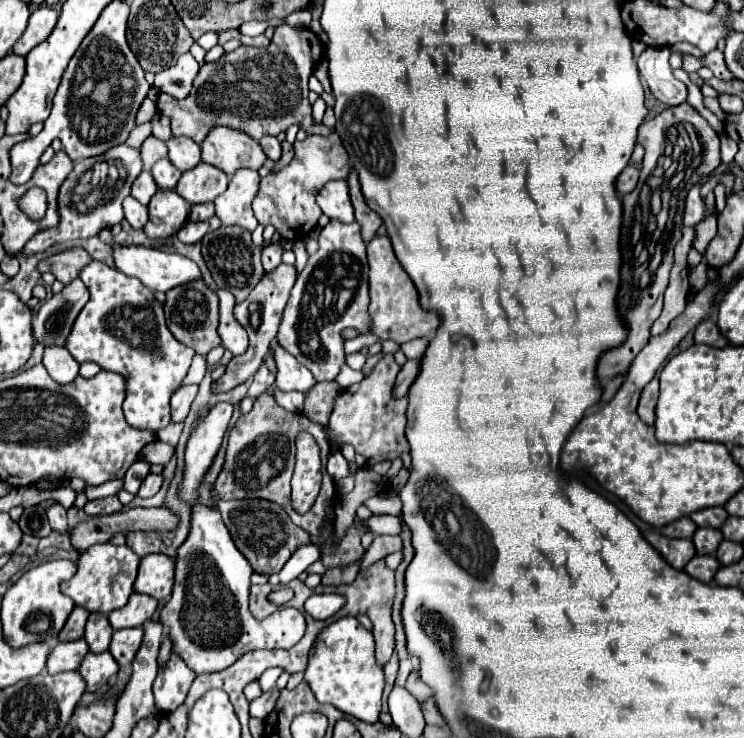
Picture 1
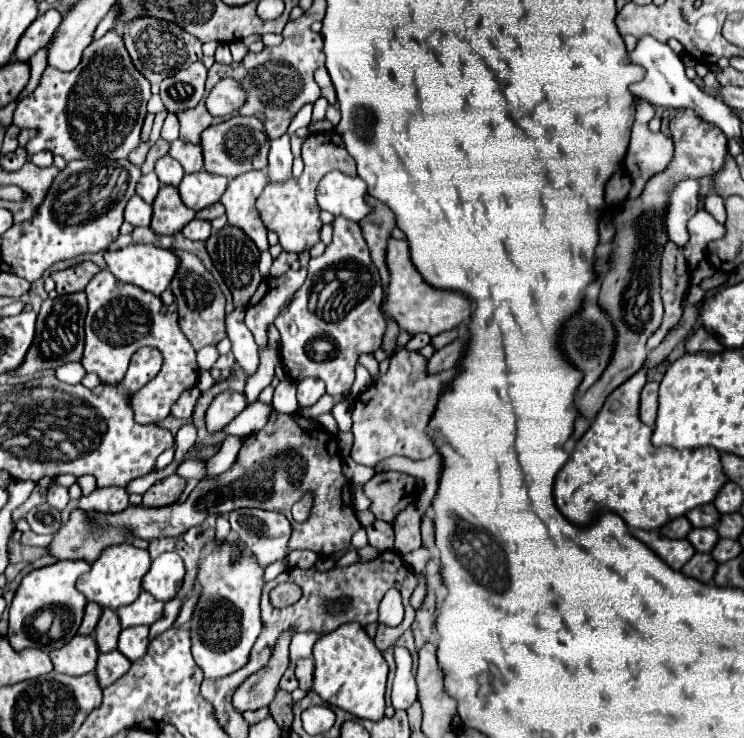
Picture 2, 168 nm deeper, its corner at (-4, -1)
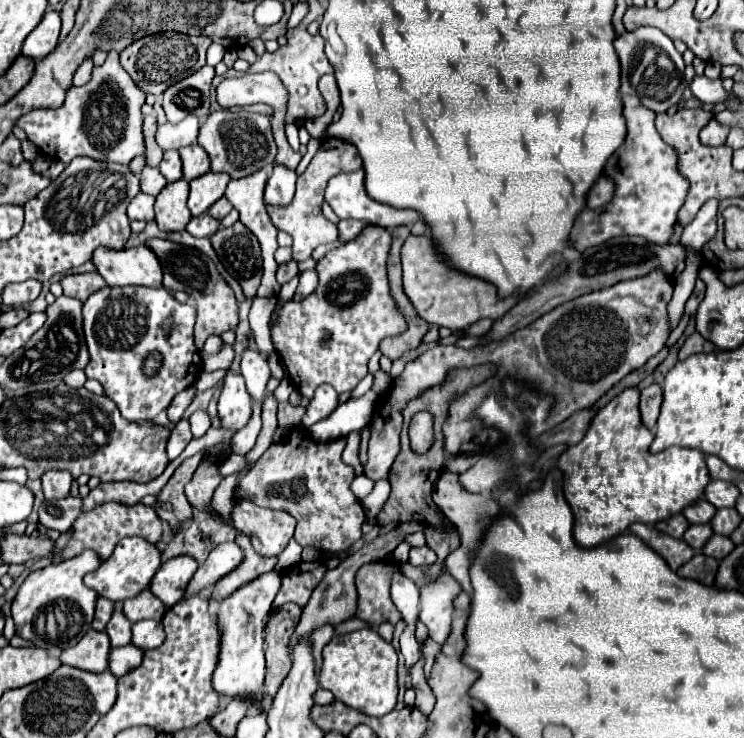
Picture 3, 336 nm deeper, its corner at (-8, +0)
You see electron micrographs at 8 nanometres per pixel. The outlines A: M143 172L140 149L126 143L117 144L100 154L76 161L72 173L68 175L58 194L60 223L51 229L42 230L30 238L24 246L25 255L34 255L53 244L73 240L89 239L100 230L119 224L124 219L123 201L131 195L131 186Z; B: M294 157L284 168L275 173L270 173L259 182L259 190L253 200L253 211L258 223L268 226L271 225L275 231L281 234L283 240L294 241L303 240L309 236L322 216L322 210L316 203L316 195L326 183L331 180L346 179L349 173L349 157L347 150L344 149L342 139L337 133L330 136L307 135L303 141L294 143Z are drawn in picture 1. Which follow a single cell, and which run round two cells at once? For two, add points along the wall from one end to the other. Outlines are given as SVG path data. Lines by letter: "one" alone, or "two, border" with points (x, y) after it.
A: one
B: one

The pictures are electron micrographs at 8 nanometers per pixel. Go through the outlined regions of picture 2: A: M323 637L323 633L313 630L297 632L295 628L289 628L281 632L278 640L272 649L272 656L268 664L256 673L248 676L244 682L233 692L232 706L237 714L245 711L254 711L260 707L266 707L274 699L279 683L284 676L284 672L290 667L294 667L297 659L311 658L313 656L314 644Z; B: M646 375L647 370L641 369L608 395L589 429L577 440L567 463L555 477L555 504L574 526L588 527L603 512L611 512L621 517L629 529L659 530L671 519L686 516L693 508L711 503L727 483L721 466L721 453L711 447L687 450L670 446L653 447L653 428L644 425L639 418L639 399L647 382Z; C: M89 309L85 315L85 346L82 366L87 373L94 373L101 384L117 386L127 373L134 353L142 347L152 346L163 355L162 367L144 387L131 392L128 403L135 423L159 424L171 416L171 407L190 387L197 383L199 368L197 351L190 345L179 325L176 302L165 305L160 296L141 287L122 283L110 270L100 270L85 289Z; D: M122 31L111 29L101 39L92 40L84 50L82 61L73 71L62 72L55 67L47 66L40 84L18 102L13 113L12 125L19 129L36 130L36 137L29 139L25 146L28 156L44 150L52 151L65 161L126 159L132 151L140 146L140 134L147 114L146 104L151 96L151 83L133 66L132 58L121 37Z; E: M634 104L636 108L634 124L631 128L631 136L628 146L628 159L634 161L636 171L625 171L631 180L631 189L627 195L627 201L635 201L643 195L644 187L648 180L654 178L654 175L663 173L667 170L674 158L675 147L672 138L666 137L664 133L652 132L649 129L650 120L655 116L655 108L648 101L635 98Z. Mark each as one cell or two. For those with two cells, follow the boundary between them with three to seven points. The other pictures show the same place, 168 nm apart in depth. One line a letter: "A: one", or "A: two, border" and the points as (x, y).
A: two, border (296, 631), (291, 636), (289, 646), (291, 666)
B: one
C: one
D: one
E: one

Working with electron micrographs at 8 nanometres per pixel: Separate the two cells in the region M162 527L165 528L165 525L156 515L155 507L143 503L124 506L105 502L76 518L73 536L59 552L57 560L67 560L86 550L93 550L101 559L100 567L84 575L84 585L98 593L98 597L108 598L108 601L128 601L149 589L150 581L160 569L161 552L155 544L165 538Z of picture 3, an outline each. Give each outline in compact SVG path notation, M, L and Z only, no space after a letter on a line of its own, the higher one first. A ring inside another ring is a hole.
M105 502L101 506L96 506L94 510L81 513L73 524L73 536L66 544L63 550L59 552L57 560L63 561L67 558L73 558L86 550L93 550L98 554L101 561L104 561L112 555L114 547L123 538L139 536L144 538L150 544L156 544L164 539L162 527L165 528L159 515L156 515L155 507L150 507L143 503L133 504L133 506L120 505L117 502Z
M132 536L123 538L114 547L110 558L101 561L100 567L94 572L84 575L84 585L91 588L98 597L108 598L108 601L128 601L139 596L144 589L149 589L149 584L154 574L161 566L161 552L154 544L144 538Z

